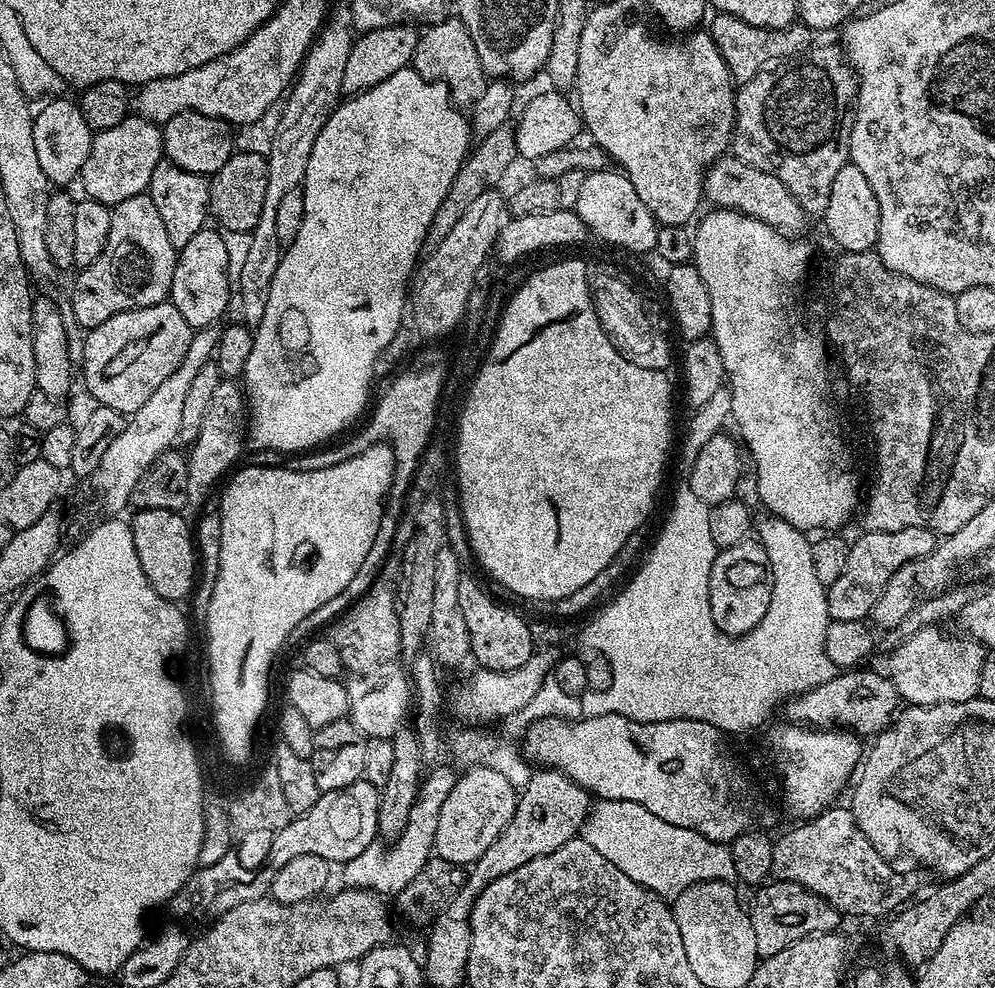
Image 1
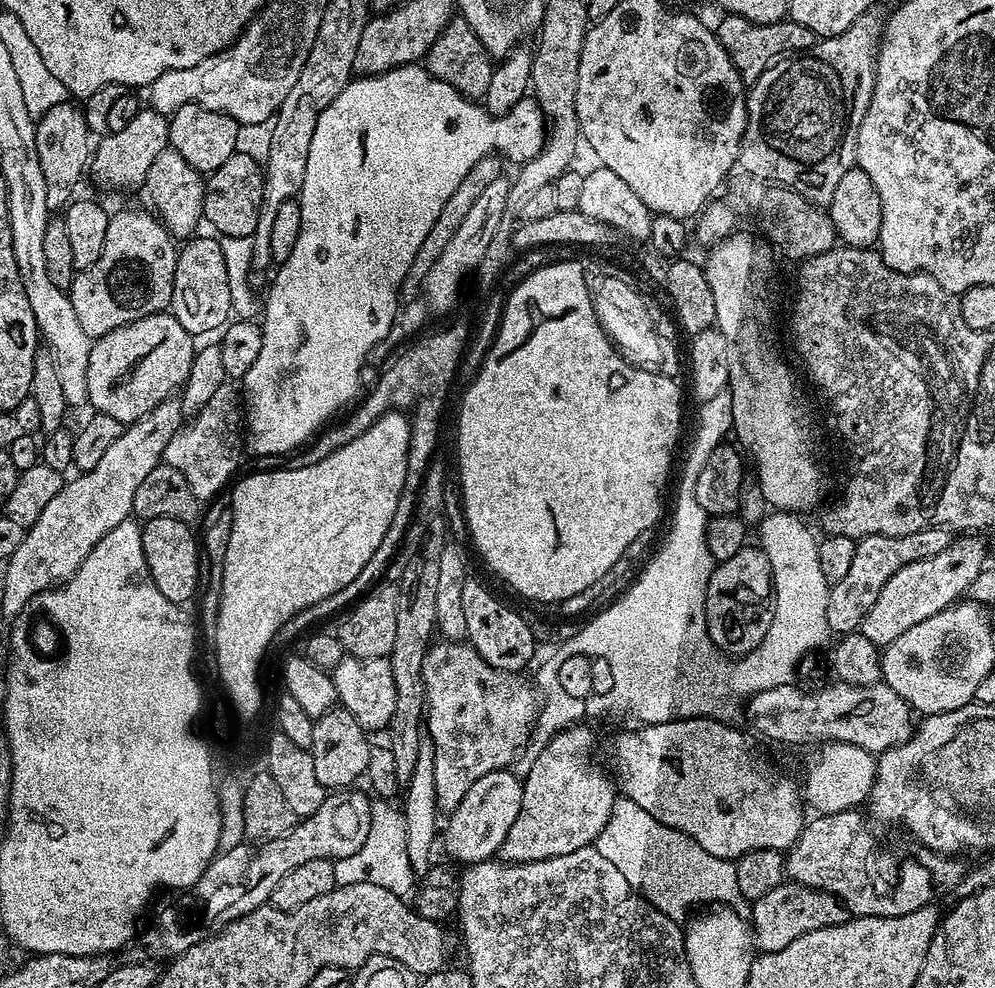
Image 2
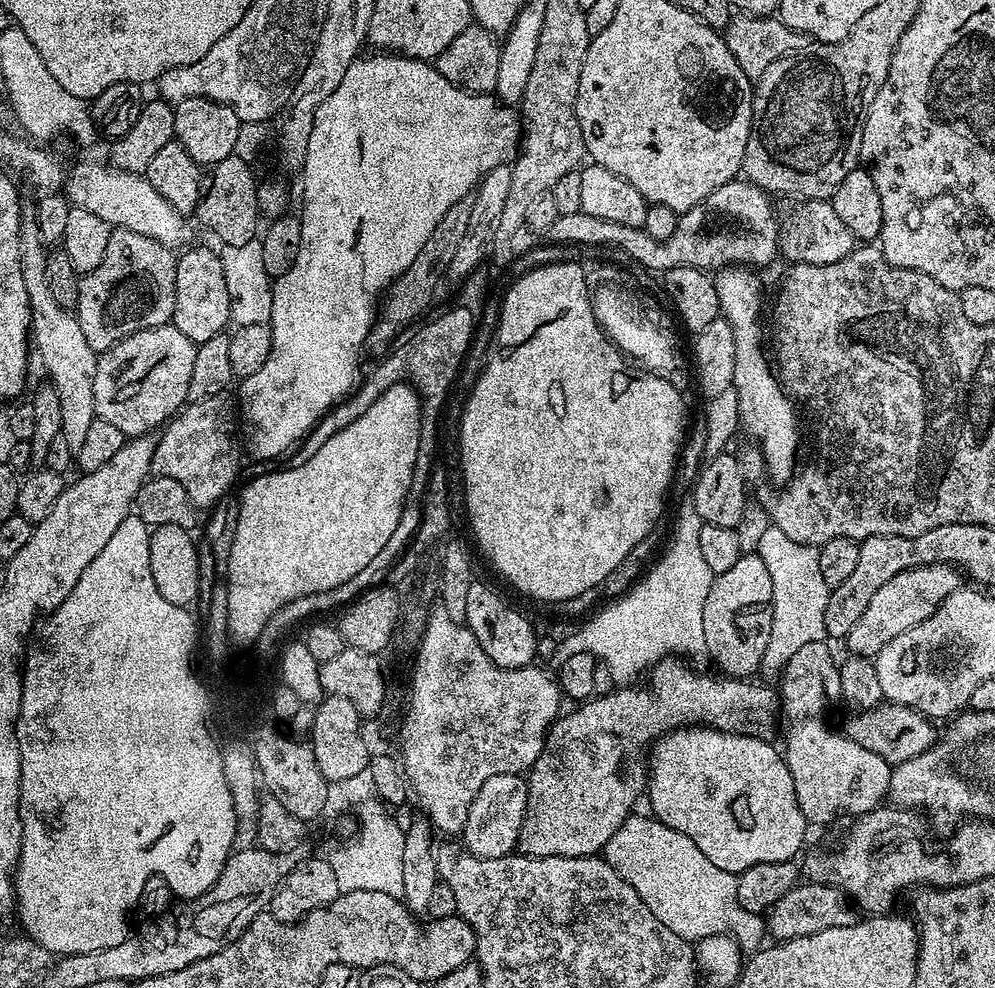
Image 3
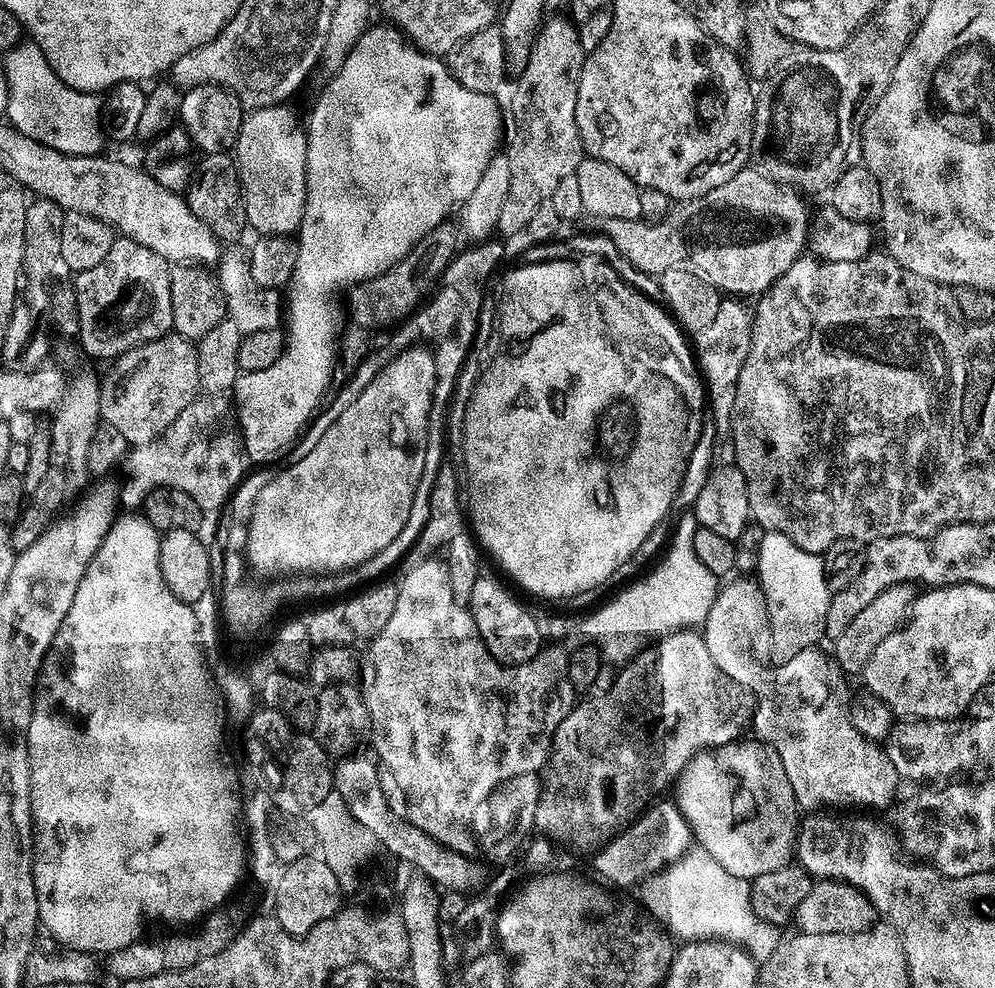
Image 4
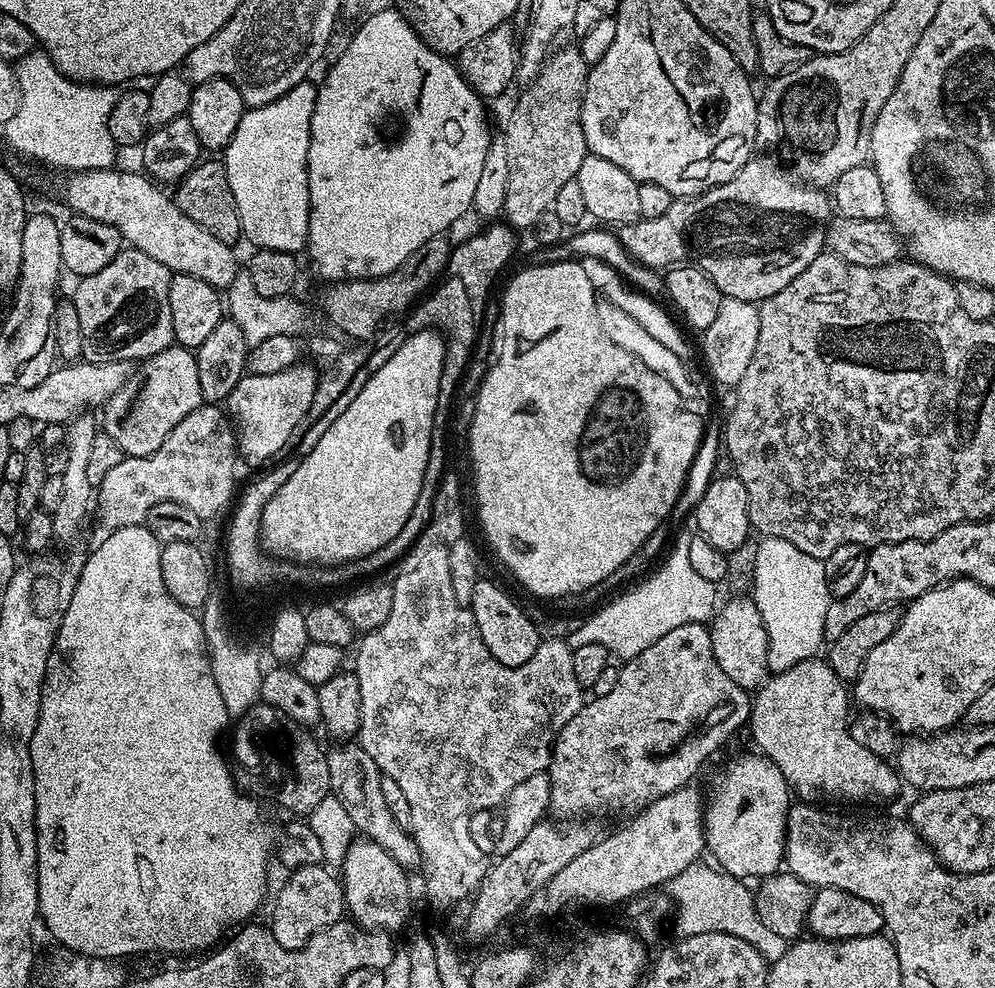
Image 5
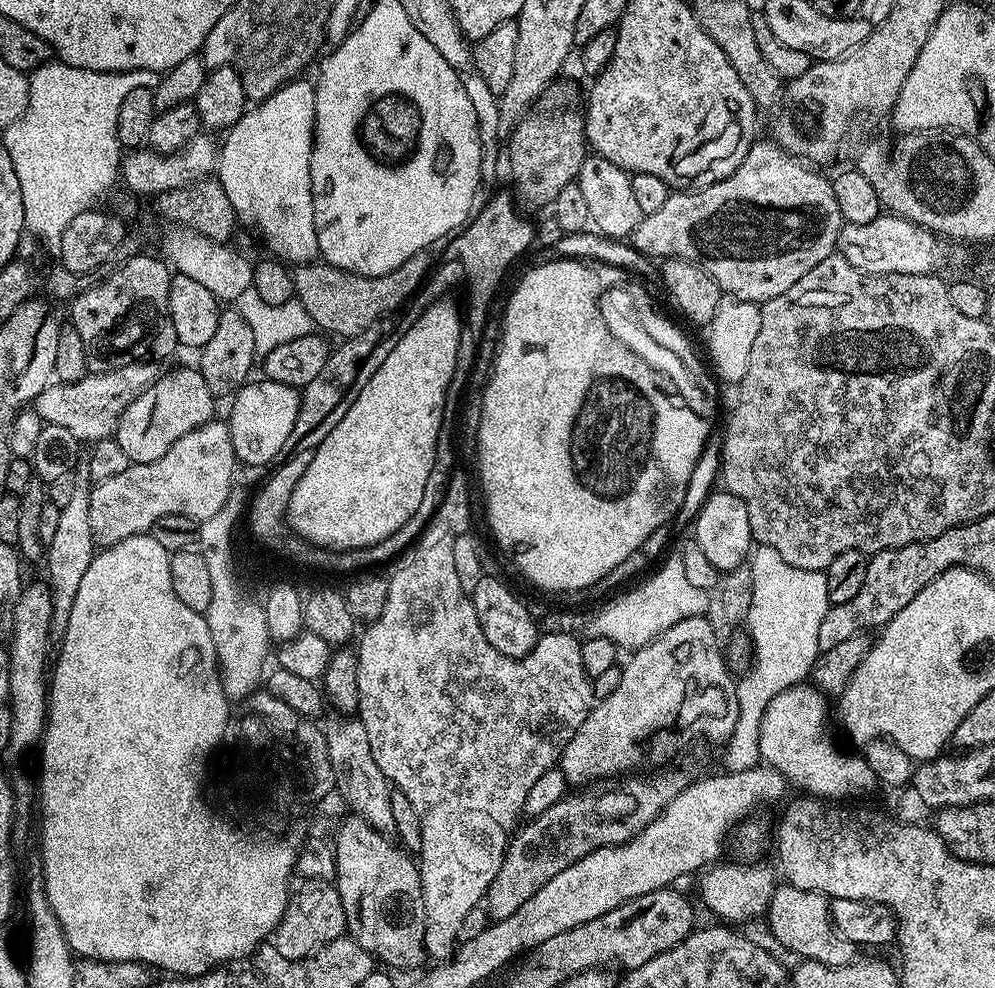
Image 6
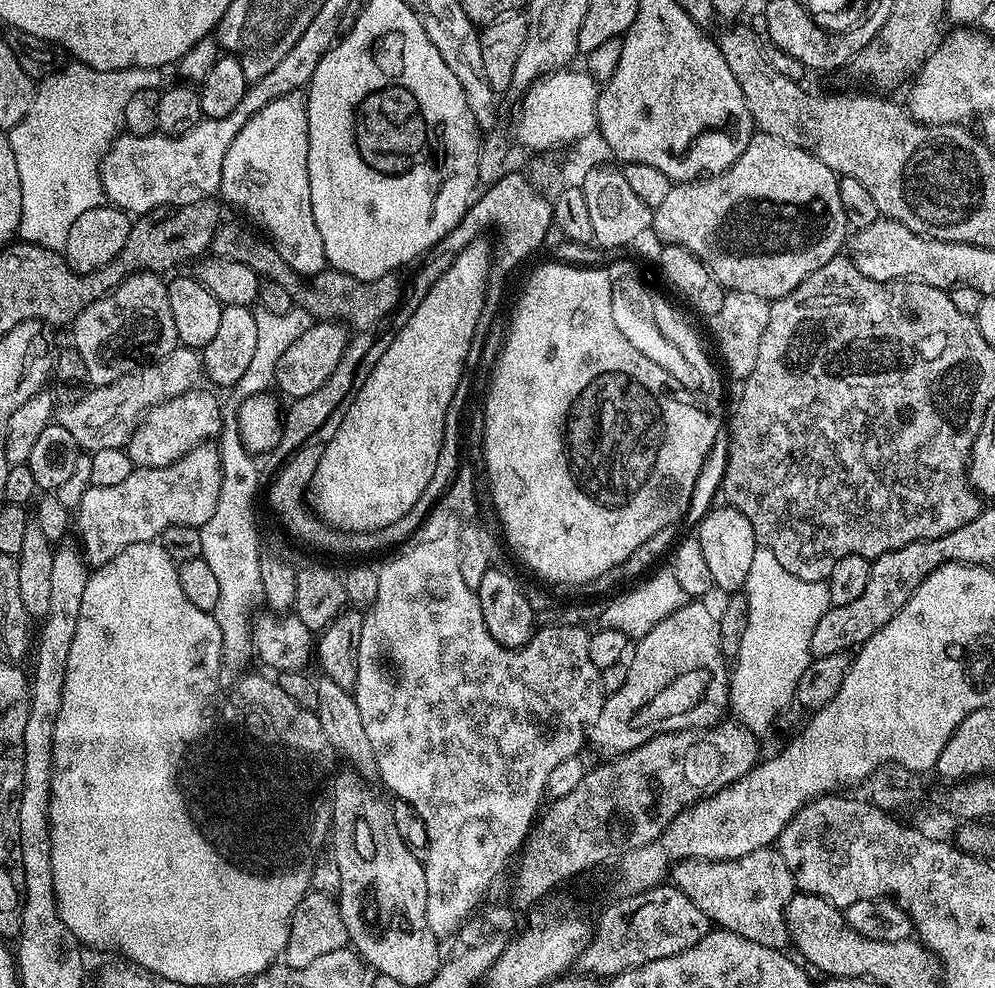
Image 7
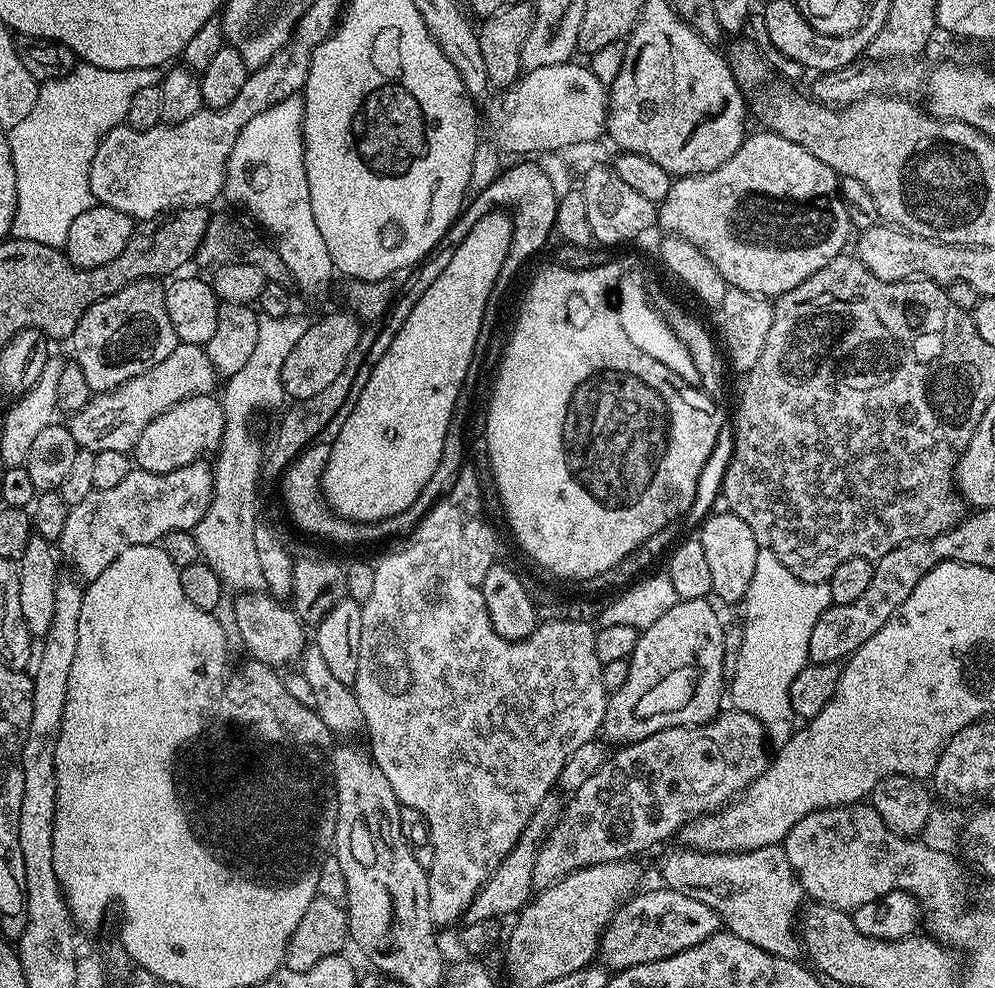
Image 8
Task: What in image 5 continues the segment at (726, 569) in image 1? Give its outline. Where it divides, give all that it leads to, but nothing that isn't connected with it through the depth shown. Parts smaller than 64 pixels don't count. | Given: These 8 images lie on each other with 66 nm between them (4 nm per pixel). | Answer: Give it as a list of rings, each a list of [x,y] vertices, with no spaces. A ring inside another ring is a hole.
[[[733,597],[710,624],[711,648],[722,672],[743,690],[750,692],[764,674],[772,672],[768,657],[768,636],[759,605],[752,599]]]

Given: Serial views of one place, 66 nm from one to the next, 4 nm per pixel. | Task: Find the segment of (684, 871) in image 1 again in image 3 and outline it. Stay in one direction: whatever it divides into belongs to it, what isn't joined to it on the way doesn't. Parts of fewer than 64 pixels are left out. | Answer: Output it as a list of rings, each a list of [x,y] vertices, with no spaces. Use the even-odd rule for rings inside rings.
[[[651,815],[628,816],[614,838],[610,838],[602,856],[623,880],[634,886],[638,898],[650,906],[650,914],[654,914],[662,926],[674,930],[678,938],[697,942],[708,936],[727,933],[735,937],[748,954],[765,943],[765,917],[746,910],[742,902],[738,902],[736,876],[718,870],[718,866],[714,866],[714,862],[710,862],[710,858],[686,838],[686,834],[666,827]]]

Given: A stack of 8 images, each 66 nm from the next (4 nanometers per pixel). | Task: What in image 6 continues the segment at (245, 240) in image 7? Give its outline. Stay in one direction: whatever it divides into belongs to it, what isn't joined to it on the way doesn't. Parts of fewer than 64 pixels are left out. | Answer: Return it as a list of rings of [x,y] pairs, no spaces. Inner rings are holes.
[[[424,252],[412,255],[402,266],[380,276],[343,272],[341,268],[323,262],[301,264],[291,269],[296,287],[295,299],[308,311],[313,325],[321,333],[333,332],[336,338],[360,336],[367,329],[375,327],[382,316],[386,318],[399,311],[408,302],[406,300],[421,289],[432,270],[427,256]]]

